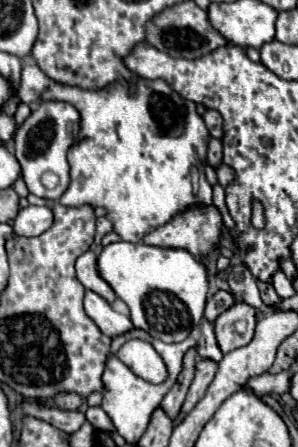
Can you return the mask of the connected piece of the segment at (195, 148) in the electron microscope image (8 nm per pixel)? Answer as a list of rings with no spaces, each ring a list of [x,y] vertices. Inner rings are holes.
[[[26,62],[26,64],[22,64],[22,78],[20,78],[20,88],[18,88],[18,98],[24,104],[32,104],[32,102],[38,102],[38,100],[62,100],[62,102],[72,104],[80,112],[82,122],[80,122],[80,142],[78,144],[84,144],[84,160],[78,160],[78,158],[72,160],[72,174],[70,174],[68,192],[70,192],[70,188],[74,188],[74,194],[70,194],[70,196],[64,194],[60,198],[60,202],[64,206],[84,206],[84,204],[90,204],[90,206],[102,206],[102,208],[106,208],[108,210],[108,220],[114,224],[114,232],[124,242],[136,244],[136,242],[140,242],[144,238],[144,234],[148,234],[150,230],[154,230],[158,226],[164,226],[176,214],[186,212],[192,206],[204,208],[204,206],[210,206],[212,204],[212,186],[208,184],[208,180],[204,176],[204,166],[202,166],[202,162],[206,160],[206,146],[208,146],[208,130],[206,130],[206,124],[204,124],[202,116],[196,112],[196,104],[192,104],[190,100],[180,98],[164,80],[144,80],[144,78],[140,78],[136,82],[136,92],[134,94],[130,92],[130,84],[128,82],[116,82],[112,88],[102,88],[102,90],[82,90],[82,88],[76,88],[76,86],[58,84],[58,82],[50,80],[34,62]],[[190,168],[198,168],[198,172],[200,172],[200,178],[198,178],[198,196],[196,198],[194,198],[194,186],[192,186]]]

